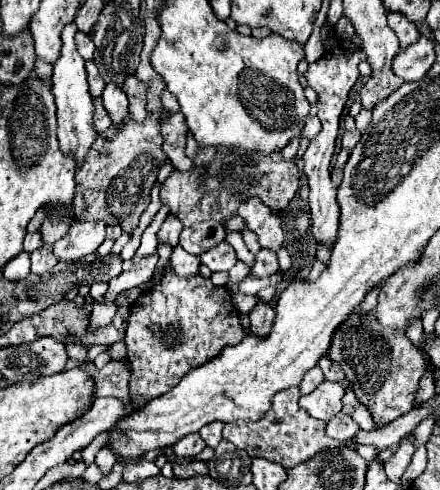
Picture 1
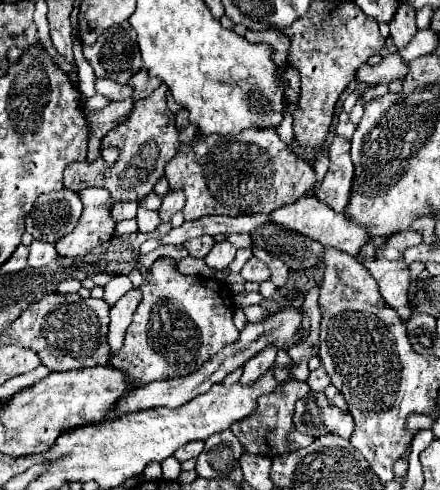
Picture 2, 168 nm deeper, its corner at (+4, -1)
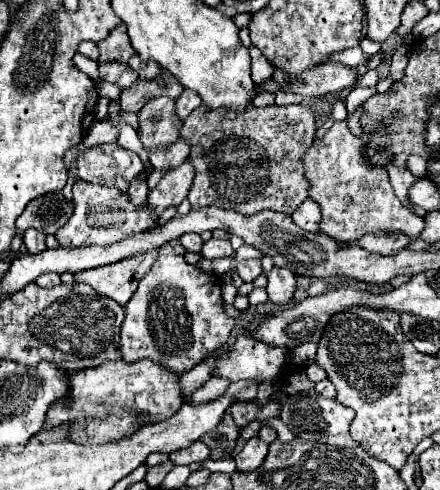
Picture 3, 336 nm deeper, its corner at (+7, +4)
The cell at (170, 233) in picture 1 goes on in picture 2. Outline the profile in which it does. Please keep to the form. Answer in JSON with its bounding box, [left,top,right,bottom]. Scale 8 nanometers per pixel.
[157,190,185,222]

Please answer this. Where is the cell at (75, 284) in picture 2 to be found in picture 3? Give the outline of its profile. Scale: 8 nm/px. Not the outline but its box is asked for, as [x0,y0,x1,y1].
[35,273,61,288]

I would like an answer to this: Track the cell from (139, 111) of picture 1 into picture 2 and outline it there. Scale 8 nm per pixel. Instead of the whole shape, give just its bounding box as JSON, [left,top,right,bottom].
[129,68,157,100]

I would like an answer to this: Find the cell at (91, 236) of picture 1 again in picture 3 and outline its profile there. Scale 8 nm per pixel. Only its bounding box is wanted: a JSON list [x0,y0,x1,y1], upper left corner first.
[56,179,158,247]

